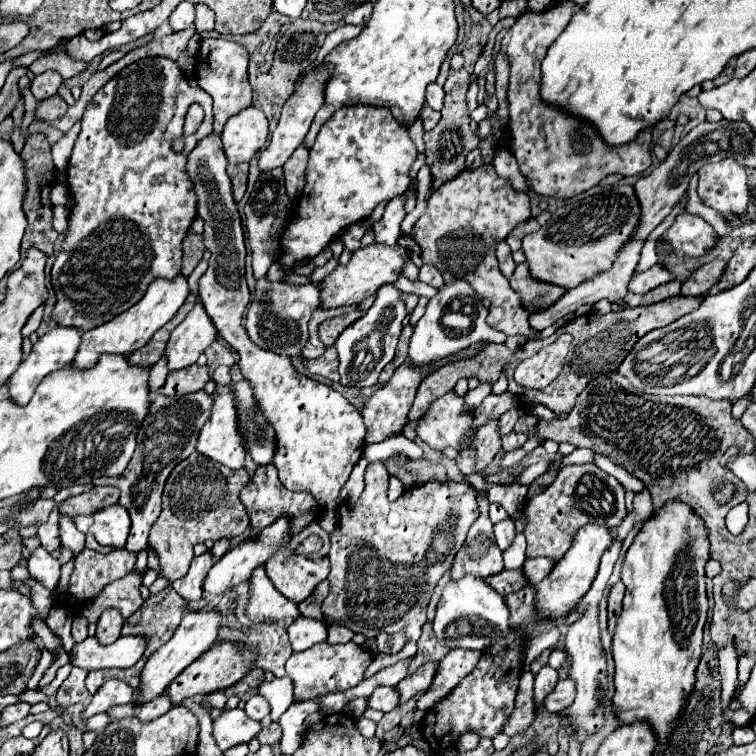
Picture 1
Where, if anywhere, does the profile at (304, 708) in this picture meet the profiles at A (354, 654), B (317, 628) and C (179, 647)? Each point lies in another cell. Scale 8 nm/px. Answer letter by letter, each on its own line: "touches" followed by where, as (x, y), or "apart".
A: touches (303, 700)
B: apart
C: apart

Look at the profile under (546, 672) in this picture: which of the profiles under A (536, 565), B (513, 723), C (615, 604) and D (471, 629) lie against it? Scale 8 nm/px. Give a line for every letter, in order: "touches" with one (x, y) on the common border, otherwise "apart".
A: apart
B: touches (533, 691)
C: apart
D: apart

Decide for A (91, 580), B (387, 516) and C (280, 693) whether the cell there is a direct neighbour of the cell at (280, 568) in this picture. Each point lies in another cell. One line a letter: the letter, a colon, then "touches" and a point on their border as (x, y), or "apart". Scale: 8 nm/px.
A: apart
B: touches (328, 555)
C: apart

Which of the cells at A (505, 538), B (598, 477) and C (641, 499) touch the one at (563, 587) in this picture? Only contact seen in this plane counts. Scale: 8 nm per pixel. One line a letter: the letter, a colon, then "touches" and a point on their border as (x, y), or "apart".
A: apart
B: touches (577, 530)
C: apart

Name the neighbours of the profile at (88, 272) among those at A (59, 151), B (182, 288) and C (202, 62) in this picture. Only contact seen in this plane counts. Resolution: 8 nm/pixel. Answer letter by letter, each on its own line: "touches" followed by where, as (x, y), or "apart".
A: touches (73, 146)
B: touches (134, 303)
C: touches (211, 99)

